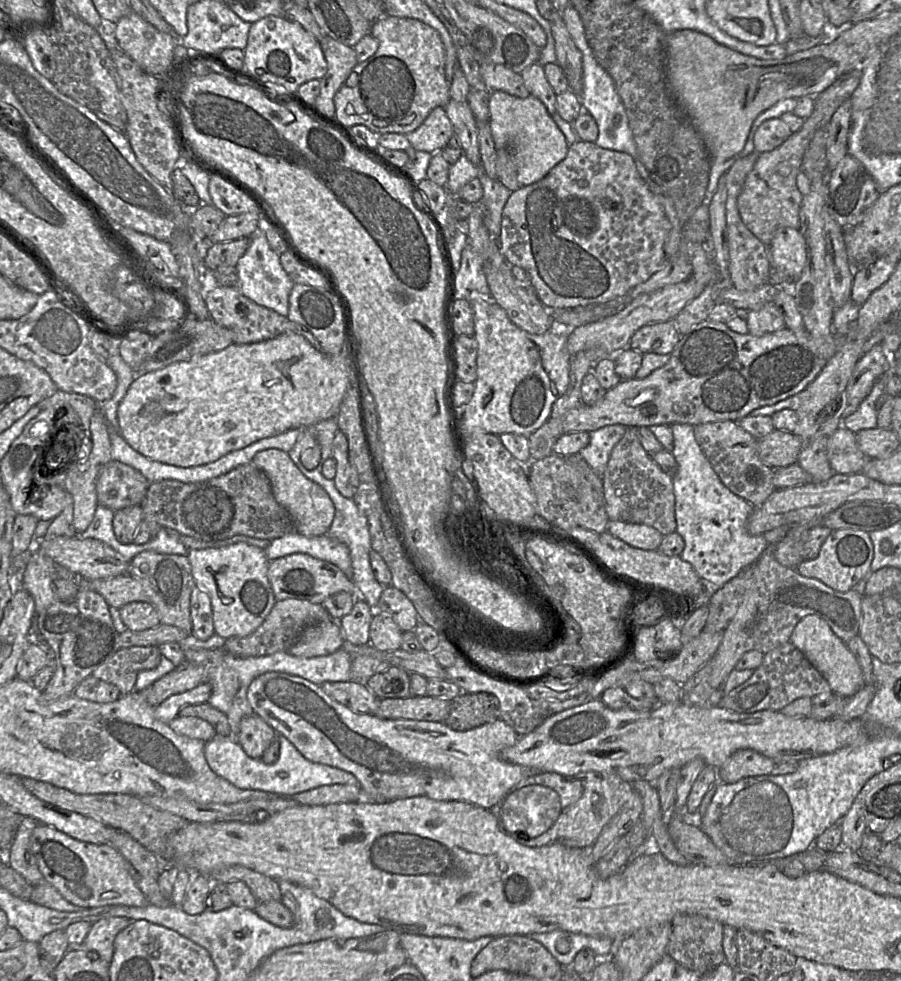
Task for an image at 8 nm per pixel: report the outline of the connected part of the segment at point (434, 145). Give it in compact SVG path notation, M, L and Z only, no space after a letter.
M435 107L412 132L405 134L416 151L435 153L440 151L454 134L453 126L445 108Z

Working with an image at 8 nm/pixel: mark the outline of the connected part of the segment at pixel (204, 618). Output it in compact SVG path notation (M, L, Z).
M197 585L190 598L191 633L200 640L206 640L214 634L213 614L209 595Z

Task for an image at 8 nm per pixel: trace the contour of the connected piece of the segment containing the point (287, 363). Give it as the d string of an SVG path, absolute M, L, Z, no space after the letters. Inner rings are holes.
M286 332L261 342L250 344L232 343L221 351L194 356L187 361L175 362L165 368L141 376L136 375L117 408L118 431L132 449L153 461L178 467L199 466L214 462L227 453L246 447L260 439L275 436L290 429L304 429L322 420L335 417L346 387L347 365L342 352L338 356L327 356L314 348L303 335Z

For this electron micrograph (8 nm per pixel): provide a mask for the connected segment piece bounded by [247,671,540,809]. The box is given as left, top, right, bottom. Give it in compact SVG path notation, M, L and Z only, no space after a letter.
M277 671L267 672L256 677L251 682L247 690L247 700L254 713L259 715L270 726L272 726L277 734L285 736L306 759L312 762L326 764L350 772L357 778L358 785L362 791L368 794L375 803L386 803L397 799L427 796L433 800L464 801L484 809L490 809L501 800L501 798L510 788L530 775L540 773L531 771L530 769L518 764L506 762L499 757L500 752L504 748L515 745L520 737L514 728L501 719L488 722L482 726L466 731L455 731L448 727L444 722L409 719L382 719L374 714L355 713L326 694L320 685L300 676Z

